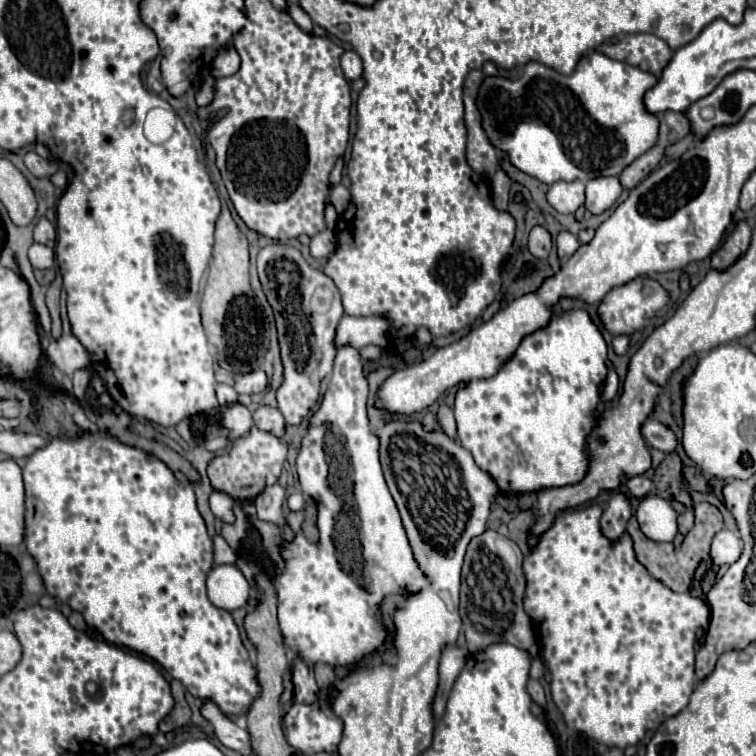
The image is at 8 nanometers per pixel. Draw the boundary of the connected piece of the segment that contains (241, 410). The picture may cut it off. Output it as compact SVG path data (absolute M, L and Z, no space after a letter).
M235 403L235 405L225 405L221 409L221 425L231 429L231 437L237 439L249 431L249 427L253 425L253 419L245 405Z

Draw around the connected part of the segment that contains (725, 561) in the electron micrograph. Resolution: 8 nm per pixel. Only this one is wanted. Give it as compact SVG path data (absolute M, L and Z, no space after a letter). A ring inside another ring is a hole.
M723 529L719 531L715 537L713 537L713 543L711 543L711 559L715 565L729 565L729 563L735 563L739 559L743 551L743 545L741 545L741 539L737 533L729 531L729 529Z

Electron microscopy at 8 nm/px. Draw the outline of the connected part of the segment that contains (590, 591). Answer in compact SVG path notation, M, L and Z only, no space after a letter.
M589 505L589 507L563 511L561 515L557 515L553 519L553 525L547 531L543 531L543 535L539 535L539 541L529 549L529 553L523 559L523 571L525 571L525 579L527 579L527 591L525 591L525 597L523 597L523 607L525 607L525 613L529 615L531 623L535 625L535 635L537 635L537 643L539 643L539 649L541 649L541 659L545 661L545 665L551 673L551 695L553 695L555 705L563 713L567 725L575 731L589 735L591 739L595 739L603 745L625 749L627 745L637 745L649 729L655 731L667 717L677 715L689 703L689 695L695 689L695 669L693 669L693 663L695 663L695 631L699 627L705 629L709 625L709 607L703 599L697 599L689 593L675 593L667 585L657 581L637 561L635 551L633 551L633 539L627 531L617 541L607 539L601 533L601 525L599 525L601 513L603 513L601 505Z

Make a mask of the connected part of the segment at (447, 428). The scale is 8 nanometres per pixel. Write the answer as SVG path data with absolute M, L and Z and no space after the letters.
M441 405L441 407L439 407L437 423L441 425L441 429L443 429L453 441L457 441L457 427L455 427L455 417L453 417L451 407L447 407L447 405Z

